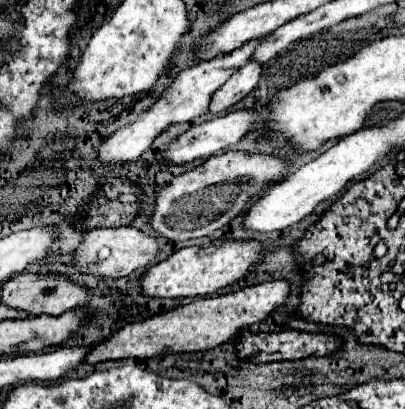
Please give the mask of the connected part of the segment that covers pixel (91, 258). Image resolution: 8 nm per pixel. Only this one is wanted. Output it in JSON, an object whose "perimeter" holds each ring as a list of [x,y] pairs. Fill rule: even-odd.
{"perimeter":[[[135,226],[127,228],[95,228],[89,230],[83,244],[77,248],[75,254],[75,270],[85,272],[85,274],[95,274],[95,276],[129,276],[135,270],[147,268],[153,258],[161,252],[161,240],[155,236],[145,234],[143,230]]]}

